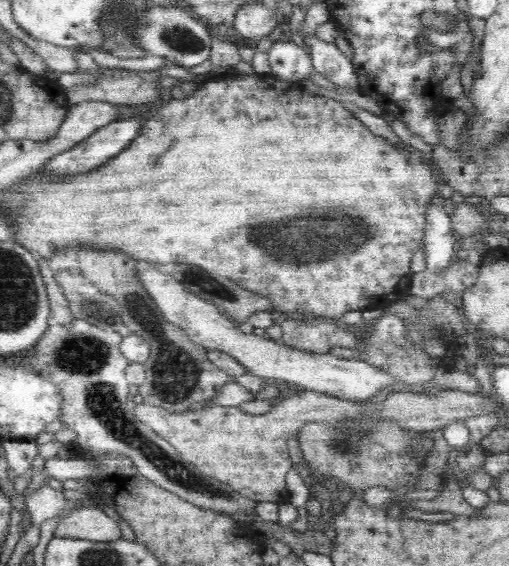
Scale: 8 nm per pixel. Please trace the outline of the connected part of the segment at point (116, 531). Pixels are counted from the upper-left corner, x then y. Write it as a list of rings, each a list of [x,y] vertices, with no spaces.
[[[100,506],[71,508],[62,516],[53,536],[78,537],[94,542],[118,541],[121,537],[119,524],[107,516]]]

